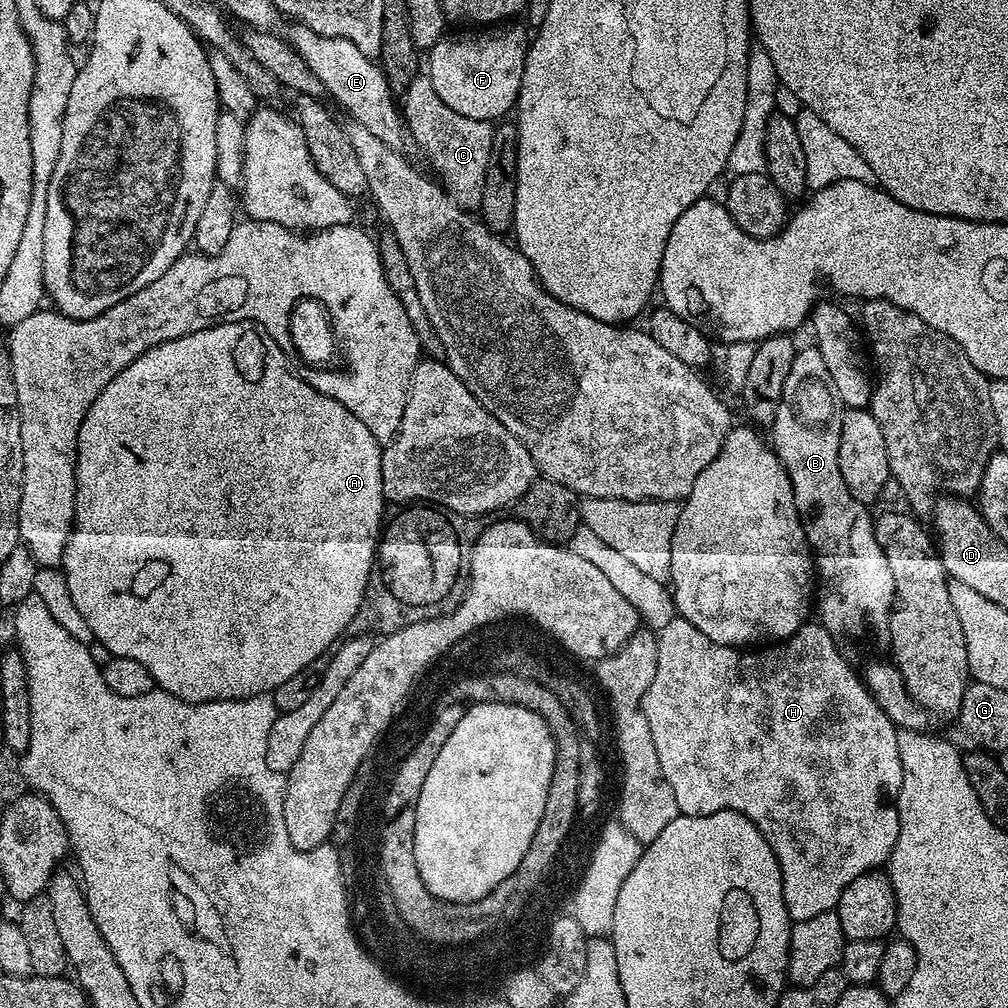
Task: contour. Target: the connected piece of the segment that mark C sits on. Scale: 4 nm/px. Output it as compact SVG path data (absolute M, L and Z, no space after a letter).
M426 74L415 76L402 94L402 115L411 139L436 167L435 175L442 181L452 201L465 210L479 209L482 186L486 186L486 166L490 163L493 125L489 121L466 118L450 110Z

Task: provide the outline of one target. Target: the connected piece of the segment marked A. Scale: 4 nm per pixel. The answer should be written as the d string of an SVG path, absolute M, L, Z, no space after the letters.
M253 320L215 324L206 330L194 330L194 334L186 334L182 338L162 342L158 346L146 350L138 358L134 358L134 362L130 362L130 366L126 366L126 370L117 374L110 382L110 386L106 386L106 390L102 390L102 394L98 394L98 398L94 398L94 406L90 406L90 410L86 410L86 418L82 418L82 426L78 426L76 517L72 523L72 533L66 542L62 565L71 601L74 602L75 608L83 618L86 618L86 623L92 631L92 640L95 643L100 643L112 656L125 656L126 658L134 658L134 662L142 662L142 666L146 666L146 670L150 670L152 683L159 691L180 696L191 704L205 704L215 700L245 700L251 696L272 694L287 679L294 678L299 672L312 667L313 662L321 659L349 631L349 629L347 630L348 623L352 624L357 619L363 594L367 590L368 580L373 573L377 543L381 539L382 525L386 520L386 511L384 512L386 501L382 490L381 441L376 440L374 434L370 434L370 430L366 430L366 426L361 420L346 406L342 406L342 402L314 390L306 383L303 375L296 373L295 376L292 372L295 371L293 365L288 362L288 356L260 324L255 324Z

